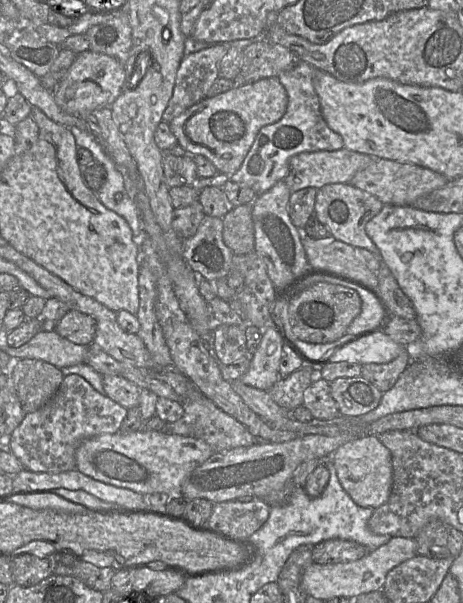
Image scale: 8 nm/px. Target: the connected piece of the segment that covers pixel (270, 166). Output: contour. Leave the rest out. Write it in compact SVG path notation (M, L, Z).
M296 60L290 69L277 76L288 95L286 113L278 122L261 128L241 167L230 176L232 181L251 188L259 195L284 180L289 173L289 161L293 156L303 152L334 151L344 147L342 137L328 126L322 115L320 100L313 85L315 71L316 68L312 65Z

